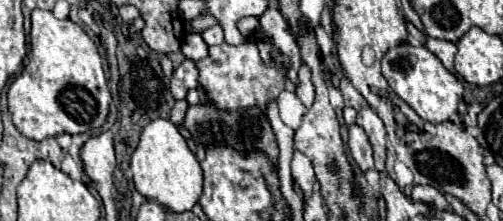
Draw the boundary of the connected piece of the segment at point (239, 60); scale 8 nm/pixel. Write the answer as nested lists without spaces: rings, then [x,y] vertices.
[[[228,43],[214,45],[210,47],[210,55],[198,61],[198,69],[198,85],[210,91],[204,103],[210,101],[226,111],[236,111],[242,107],[260,107],[264,111],[266,103],[270,99],[276,99],[278,93],[284,89],[284,71],[274,63],[264,65],[254,43],[242,43],[238,47],[232,47]]]

